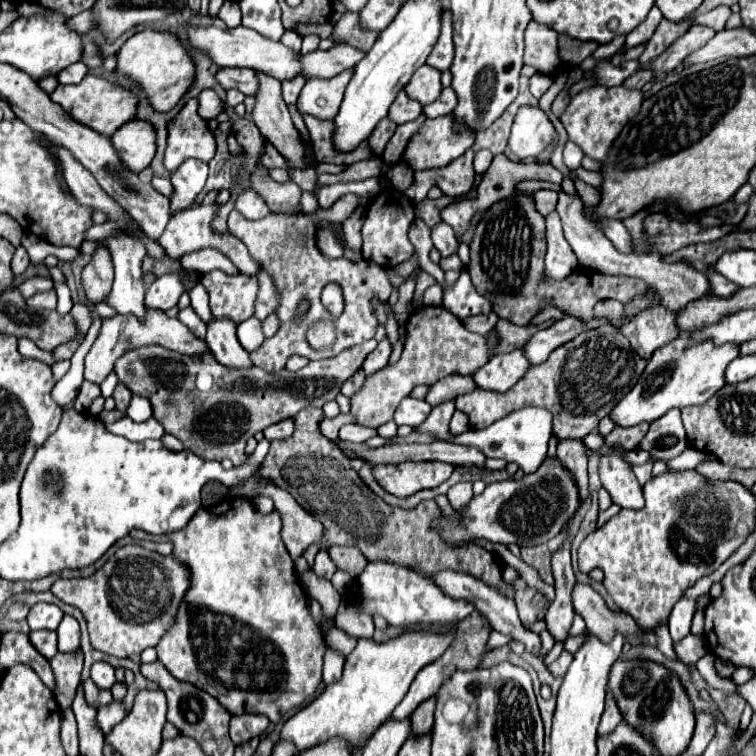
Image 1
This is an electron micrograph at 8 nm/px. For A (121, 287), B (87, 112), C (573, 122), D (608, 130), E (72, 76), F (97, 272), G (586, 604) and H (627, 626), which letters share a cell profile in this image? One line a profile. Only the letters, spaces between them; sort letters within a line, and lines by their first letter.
A
B
C D
E
F
G H

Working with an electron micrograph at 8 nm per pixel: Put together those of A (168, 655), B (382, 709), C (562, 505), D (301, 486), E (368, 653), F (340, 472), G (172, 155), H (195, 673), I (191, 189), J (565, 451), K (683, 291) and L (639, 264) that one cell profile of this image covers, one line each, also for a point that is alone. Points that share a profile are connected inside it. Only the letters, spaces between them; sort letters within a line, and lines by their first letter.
A H
B E
C
D F
G
I
J
K L

